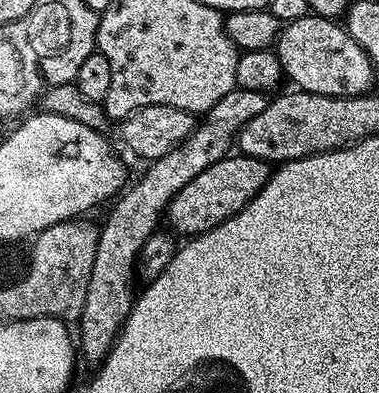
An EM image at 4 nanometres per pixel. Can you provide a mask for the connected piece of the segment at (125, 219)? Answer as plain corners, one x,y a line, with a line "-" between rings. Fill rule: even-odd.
238,88
231,90
229,96
221,96
221,100
213,104
213,108
207,111
184,142
165,152
165,156
154,159
148,165
151,167
110,203
111,211
108,212
103,226
98,227
97,252
87,281
83,311
77,319
77,350
92,364
98,364
107,357
123,321
129,316
131,303
137,297
137,286
135,290
134,284
131,283
137,278
135,258
141,252
141,244
145,244
149,236
160,229
173,196
177,196
177,192
181,192
181,188
185,188
185,184
189,184
193,176
201,176
205,168
230,155
239,130
249,124
249,120
254,120
267,107
268,101
267,94

